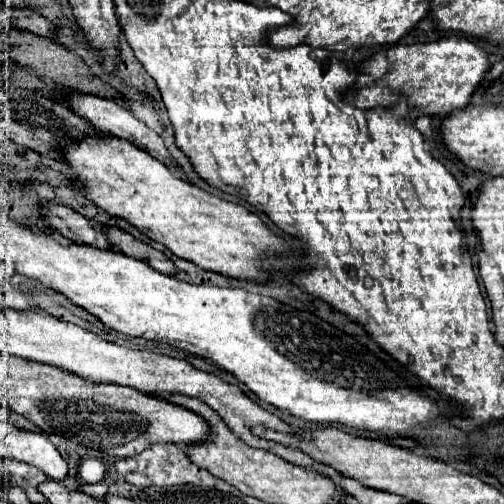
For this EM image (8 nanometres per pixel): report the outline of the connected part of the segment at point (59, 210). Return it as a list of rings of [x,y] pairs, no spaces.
[[[49,204],[45,218],[51,228],[81,246],[93,246],[99,250],[113,250],[107,232],[101,226],[93,226],[89,218],[77,214],[75,210],[59,204]]]

